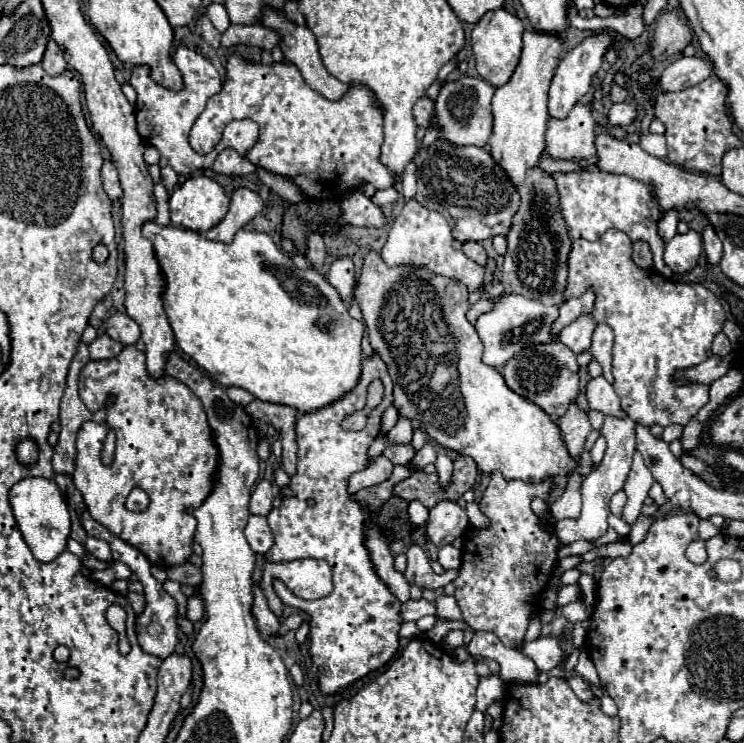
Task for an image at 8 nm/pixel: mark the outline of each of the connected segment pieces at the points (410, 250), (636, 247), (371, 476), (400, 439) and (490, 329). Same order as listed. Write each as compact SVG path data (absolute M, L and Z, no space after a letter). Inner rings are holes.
M409 199L403 207L403 211L395 217L389 239L381 251L381 257L387 261L387 265L423 265L431 269L433 273L439 273L449 279L457 279L463 285L467 285L469 291L475 291L483 283L483 267L475 261L471 261L463 251L455 251L451 247L451 227L445 221L445 217L439 211L425 209L415 199Z
M635 241L633 243L633 261L643 267L643 269L649 269L653 265L653 259L651 259L651 249L647 243L643 241Z
M379 455L375 459L369 461L369 465L363 469L363 471L357 471L349 477L349 483L347 483L347 491L349 493L357 493L359 489L365 489L365 487L371 487L371 485L377 485L381 481L385 481L393 471L393 463Z
M399 417L397 425L387 433L389 443L411 443L411 437L413 437L413 427L411 421L405 417Z
M491 283L489 285L489 299L493 301L493 309L477 317L477 333L485 345L483 361L491 367L503 367L515 353L521 351L521 347L529 345L541 345L541 343L551 343L553 337L549 335L551 321L559 315L557 307L547 307L539 305L537 301L531 301L523 295L513 295L505 293L503 283Z

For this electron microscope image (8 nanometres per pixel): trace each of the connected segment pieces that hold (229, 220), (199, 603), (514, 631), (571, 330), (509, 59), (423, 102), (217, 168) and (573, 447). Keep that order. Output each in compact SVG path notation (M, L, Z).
M237 189L231 195L231 205L229 205L229 211L223 217L223 221L219 225L215 225L213 229L209 229L207 233L201 233L201 235L207 239L221 241L221 243L231 243L233 235L243 225L247 225L261 209L263 209L263 201L255 191Z
M200 596L189 597L189 601L187 601L187 619L193 621L193 623L197 623L197 621L201 621L201 617L203 616L204 605L202 598Z
M493 471L489 487L479 501L479 509L489 517L491 525L487 529L469 527L465 533L463 563L453 581L457 587L457 605L471 629L497 635L505 647L519 645L521 637L525 637L529 619L541 611L539 597L551 583L551 569L555 569L557 551L563 545L553 525L545 525L531 509L531 501L537 495L549 501L551 487L551 477L535 485L517 479L507 481L499 471Z
M583 315L577 321L573 321L571 325L567 325L567 329L563 329L563 333L559 333L557 339L563 345L567 345L575 355L579 355L579 353L589 349L595 325L597 323L595 323L595 319L591 315Z
M495 9L495 11L487 11L475 25L473 29L473 53L477 59L477 71L479 75L491 83L493 87L501 87L509 81L509 77L513 75L519 57L521 57L521 47L523 47L523 21L509 13L507 9Z
M421 97L415 107L413 107L413 117L417 121L417 125L421 127L429 127L429 115L433 111L433 101L429 97Z
M225 149L217 155L213 163L213 171L223 173L223 175L249 175L255 171L255 165L251 165L235 149Z
M573 401L567 409L567 413L559 419L559 427L563 429L563 435L565 435L565 441L567 441L567 449L571 453L571 457L577 461L581 457L581 451L583 451L583 445L585 445L585 439L587 435L591 433L591 423L587 419L587 413L581 411L577 407L577 403Z

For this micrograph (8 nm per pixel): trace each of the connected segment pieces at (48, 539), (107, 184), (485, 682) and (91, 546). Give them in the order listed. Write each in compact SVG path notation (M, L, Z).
M27 477L15 483L9 491L9 503L15 515L15 521L23 533L25 543L29 545L31 553L47 563L53 561L61 551L67 547L69 531L71 531L71 521L69 521L69 511L63 493L59 491L57 483L53 479L45 477Z
M105 161L103 163L101 177L103 177L103 189L109 195L109 199L113 199L113 201L119 199L121 197L121 185L119 185L119 177L117 177L115 165L111 161Z
M481 677L477 685L477 709L481 713L487 711L487 707L493 701L499 701L503 697L503 681L495 677Z
M89 537L87 543L85 543L85 547L87 547L87 551L89 551L93 557L97 557L99 561L105 561L105 563L111 561L111 549L109 549L109 545L107 545L105 541L95 539L95 537Z

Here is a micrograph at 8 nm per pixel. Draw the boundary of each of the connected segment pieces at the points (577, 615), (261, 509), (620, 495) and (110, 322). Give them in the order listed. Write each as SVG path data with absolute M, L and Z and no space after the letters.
M575 601L575 603L569 603L569 605L561 607L561 613L563 613L571 623L577 623L577 621L583 621L583 619L589 617L589 615L587 615L587 609L585 609L585 605L583 605L581 601Z
M263 479L257 483L257 487L251 493L249 511L259 513L259 515L267 515L271 511L271 501L273 501L273 485L267 479Z
M621 489L621 491L617 491L613 497L611 497L611 513L613 515L621 515L621 511L623 511L623 505L625 505L625 501L627 501L627 495L625 495L625 491Z
M111 313L105 321L107 335L123 345L135 345L139 339L139 325L127 313Z

